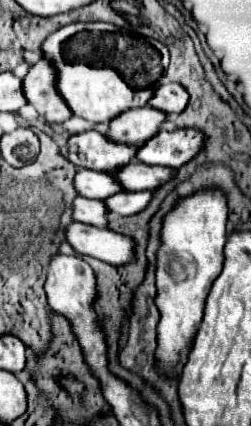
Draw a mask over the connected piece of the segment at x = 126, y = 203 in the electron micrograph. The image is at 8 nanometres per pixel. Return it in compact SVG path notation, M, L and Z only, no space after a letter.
M118 192L114 196L108 196L104 204L108 212L114 212L118 216L130 216L142 212L142 208L146 208L150 198L152 198L150 192Z

